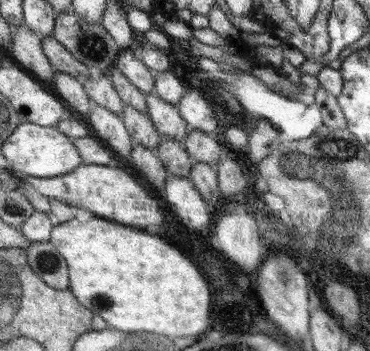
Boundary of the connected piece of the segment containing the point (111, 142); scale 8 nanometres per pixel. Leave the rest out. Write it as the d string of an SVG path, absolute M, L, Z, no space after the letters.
M92 100L91 105L91 114L87 118L87 123L93 127L97 137L109 145L109 149L116 156L126 158L132 152L135 143L132 141L121 116L115 115L112 111L97 105Z

